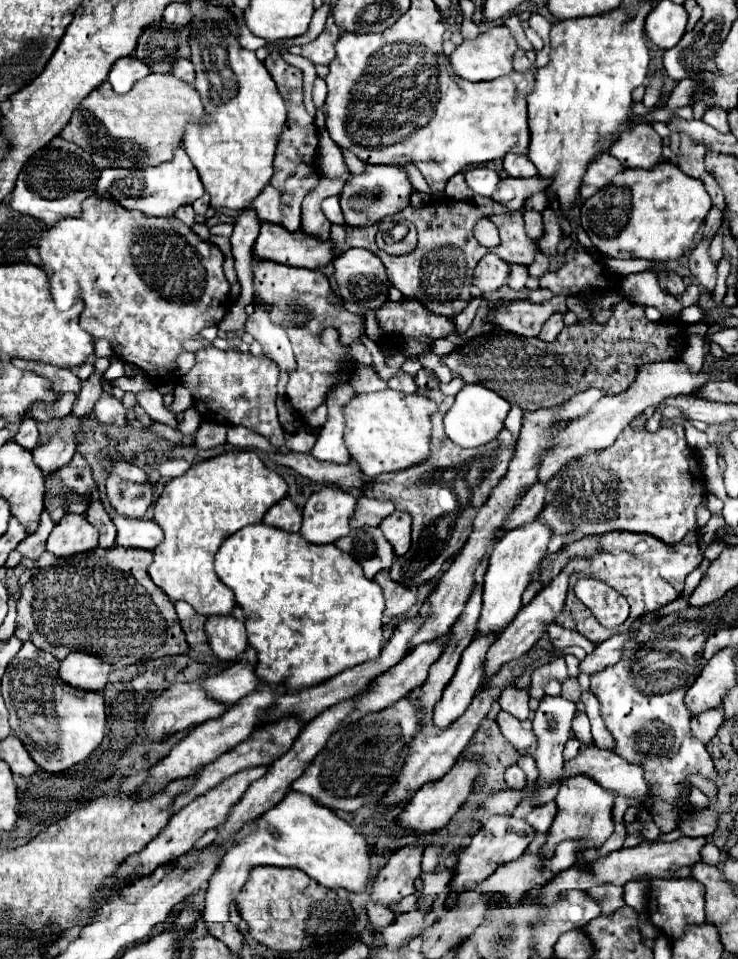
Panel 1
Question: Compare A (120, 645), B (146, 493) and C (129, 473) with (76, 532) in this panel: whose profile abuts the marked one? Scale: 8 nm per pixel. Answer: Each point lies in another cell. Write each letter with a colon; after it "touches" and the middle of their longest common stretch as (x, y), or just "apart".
A: touches (87, 550)
B: apart
C: apart

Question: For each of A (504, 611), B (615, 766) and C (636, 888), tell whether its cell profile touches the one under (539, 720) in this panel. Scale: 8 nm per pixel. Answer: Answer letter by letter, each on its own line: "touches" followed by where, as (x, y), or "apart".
A: apart
B: touches (562, 770)
C: apart

